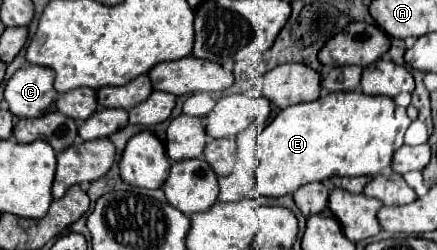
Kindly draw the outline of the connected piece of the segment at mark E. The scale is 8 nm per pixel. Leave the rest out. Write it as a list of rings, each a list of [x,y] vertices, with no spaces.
[[[354,90],[354,92],[332,92],[332,94],[322,94],[320,98],[312,100],[312,102],[306,102],[306,104],[296,104],[296,106],[290,106],[290,108],[284,108],[278,112],[278,116],[260,132],[260,138],[258,138],[258,146],[256,146],[256,156],[258,156],[258,167],[255,170],[256,178],[256,190],[260,196],[272,196],[272,198],[278,198],[278,196],[286,196],[287,194],[294,194],[300,186],[308,184],[308,182],[322,182],[322,180],[328,180],[332,176],[376,176],[380,174],[384,168],[390,166],[392,162],[392,154],[394,150],[398,150],[402,144],[404,144],[404,132],[408,130],[410,126],[410,118],[406,114],[406,108],[402,106],[396,106],[396,102],[388,96],[368,96],[364,94],[362,90]]]

